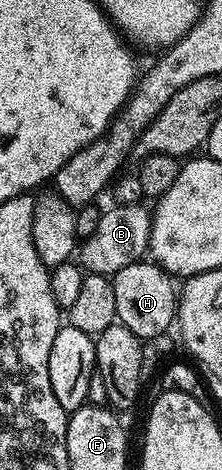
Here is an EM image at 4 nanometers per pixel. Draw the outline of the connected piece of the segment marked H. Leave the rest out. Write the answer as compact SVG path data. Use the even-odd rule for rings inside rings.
M137 260L126 264L116 274L111 275L114 284L114 300L118 303L116 317L134 336L142 340L168 334L178 318L178 290L167 270L160 269L151 260Z

